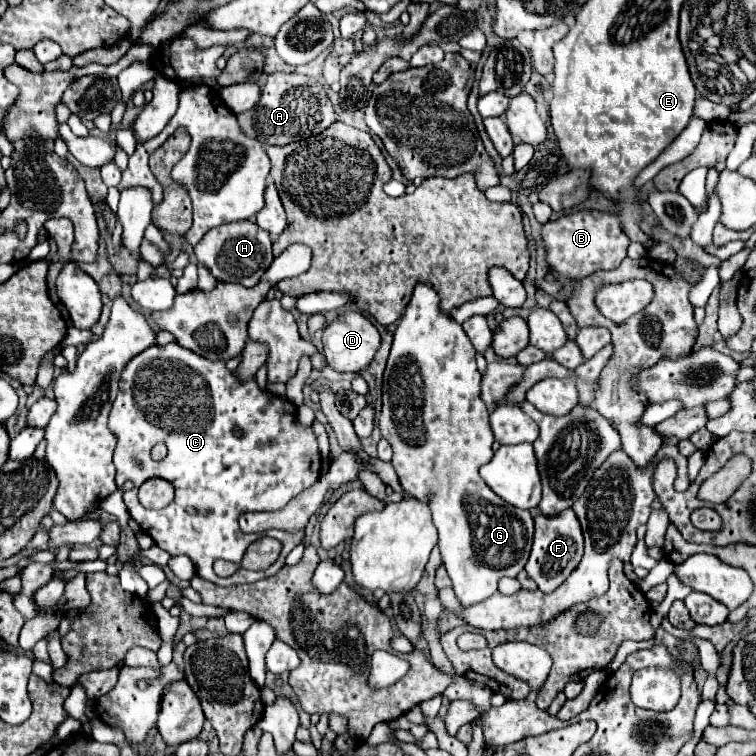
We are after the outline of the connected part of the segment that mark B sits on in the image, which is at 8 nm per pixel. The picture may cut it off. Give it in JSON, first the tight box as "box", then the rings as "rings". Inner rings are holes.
{"box":[540,210,628,282],"rings":[[[576,210],[572,214],[550,220],[542,226],[540,238],[546,250],[546,262],[554,274],[564,280],[576,282],[598,270],[612,270],[624,258],[628,250],[628,236],[622,232],[618,216],[598,210]]]}

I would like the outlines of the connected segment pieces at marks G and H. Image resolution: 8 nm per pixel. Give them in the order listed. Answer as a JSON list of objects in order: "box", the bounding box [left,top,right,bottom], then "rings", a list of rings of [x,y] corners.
[{"box":[378,282,534,606],"rings":[[[418,282],[412,302],[406,306],[394,332],[394,344],[384,372],[378,428],[394,450],[392,464],[404,492],[414,498],[428,498],[430,502],[432,518],[440,536],[438,546],[442,560],[462,606],[478,604],[490,598],[490,594],[496,594],[502,576],[518,576],[518,572],[524,570],[534,536],[534,520],[530,512],[514,508],[498,498],[478,474],[478,468],[492,460],[494,442],[488,424],[488,408],[480,398],[480,384],[482,376],[476,368],[476,350],[462,330],[462,324],[440,310],[440,296],[430,284]]]},{"box":[194,220,274,286],"rings":[[[238,220],[208,230],[198,242],[198,246],[194,246],[194,254],[198,262],[204,264],[216,280],[238,282],[242,286],[254,286],[274,260],[270,234],[266,234],[266,230],[262,230],[256,222],[250,220]]]}]

